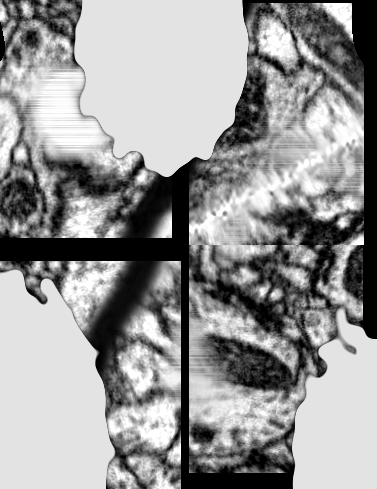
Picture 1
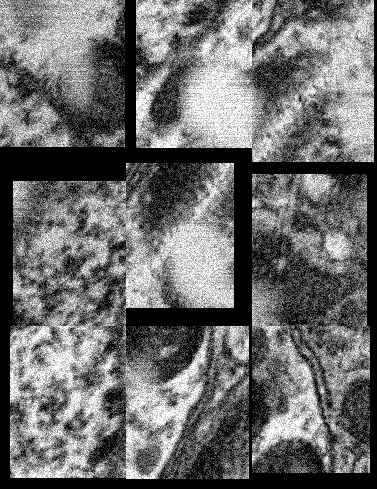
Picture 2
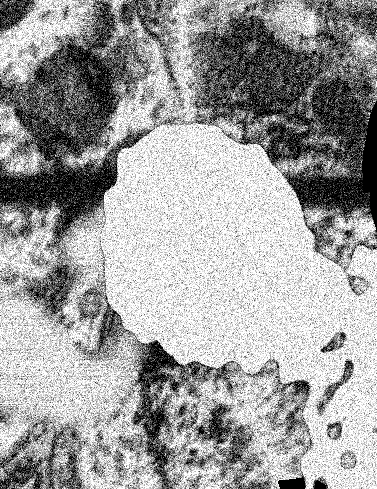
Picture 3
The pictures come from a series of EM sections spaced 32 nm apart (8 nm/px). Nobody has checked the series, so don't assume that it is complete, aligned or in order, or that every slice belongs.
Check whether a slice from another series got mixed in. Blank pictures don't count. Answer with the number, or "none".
1

